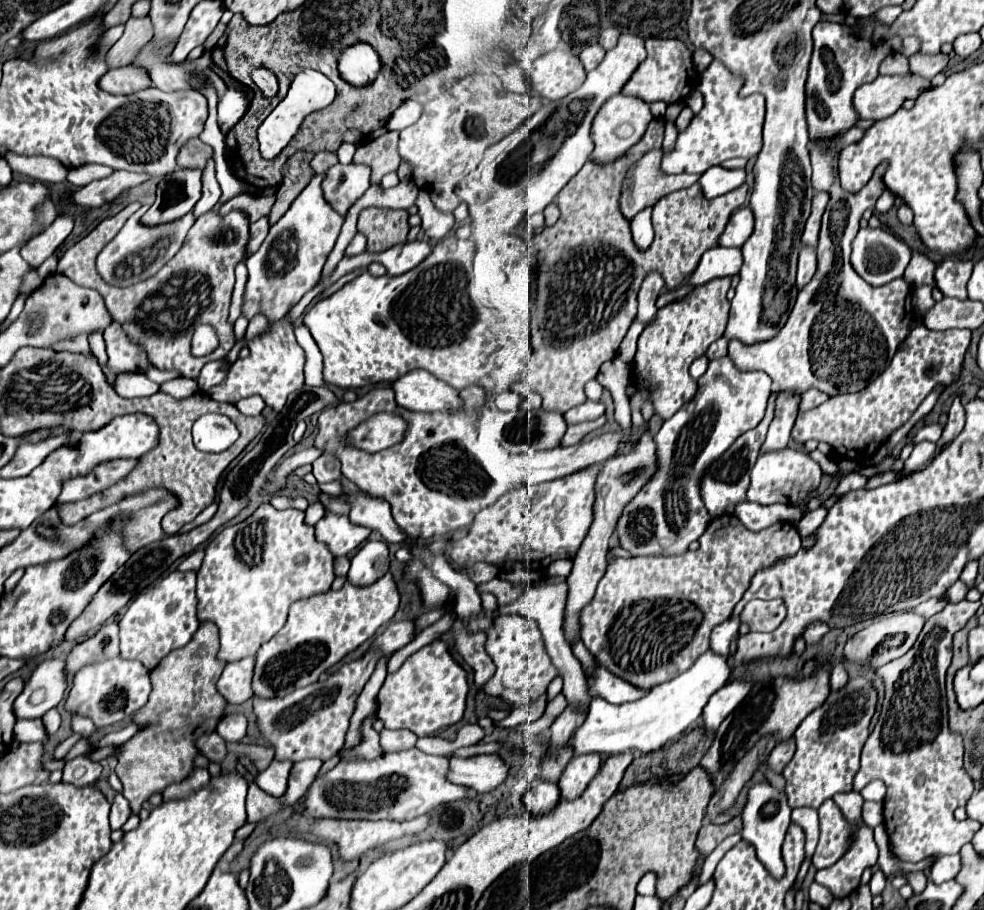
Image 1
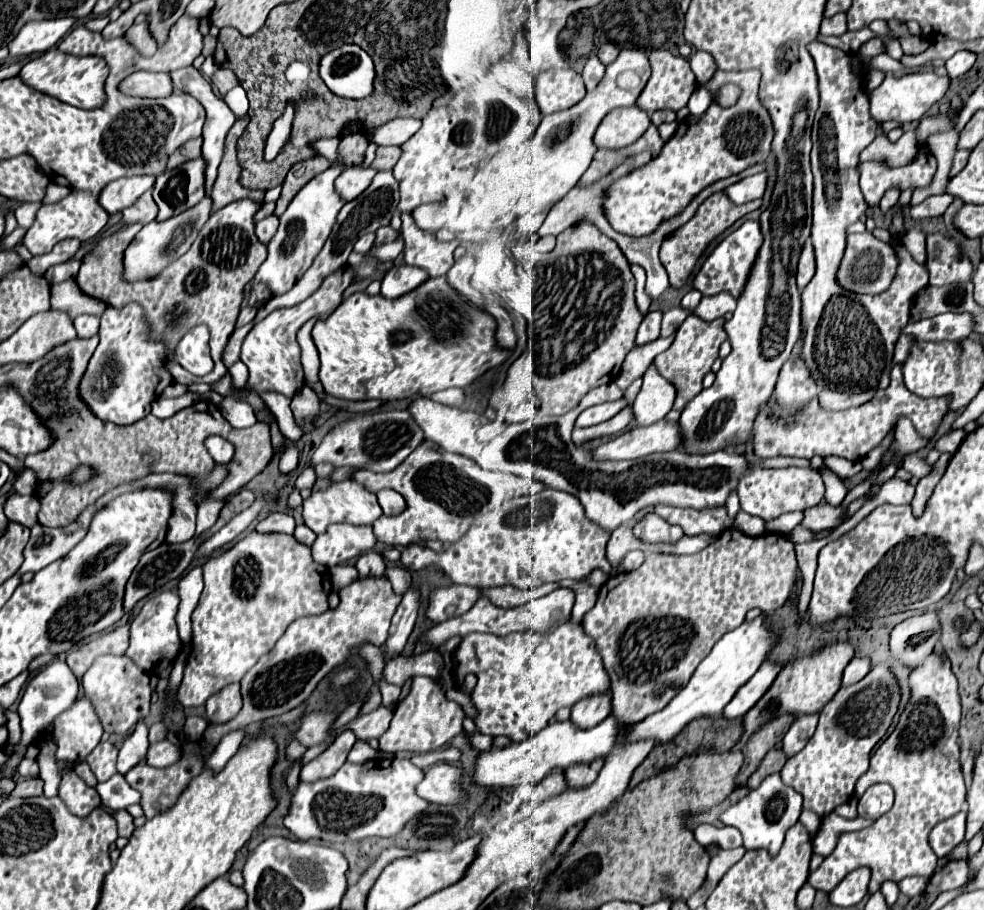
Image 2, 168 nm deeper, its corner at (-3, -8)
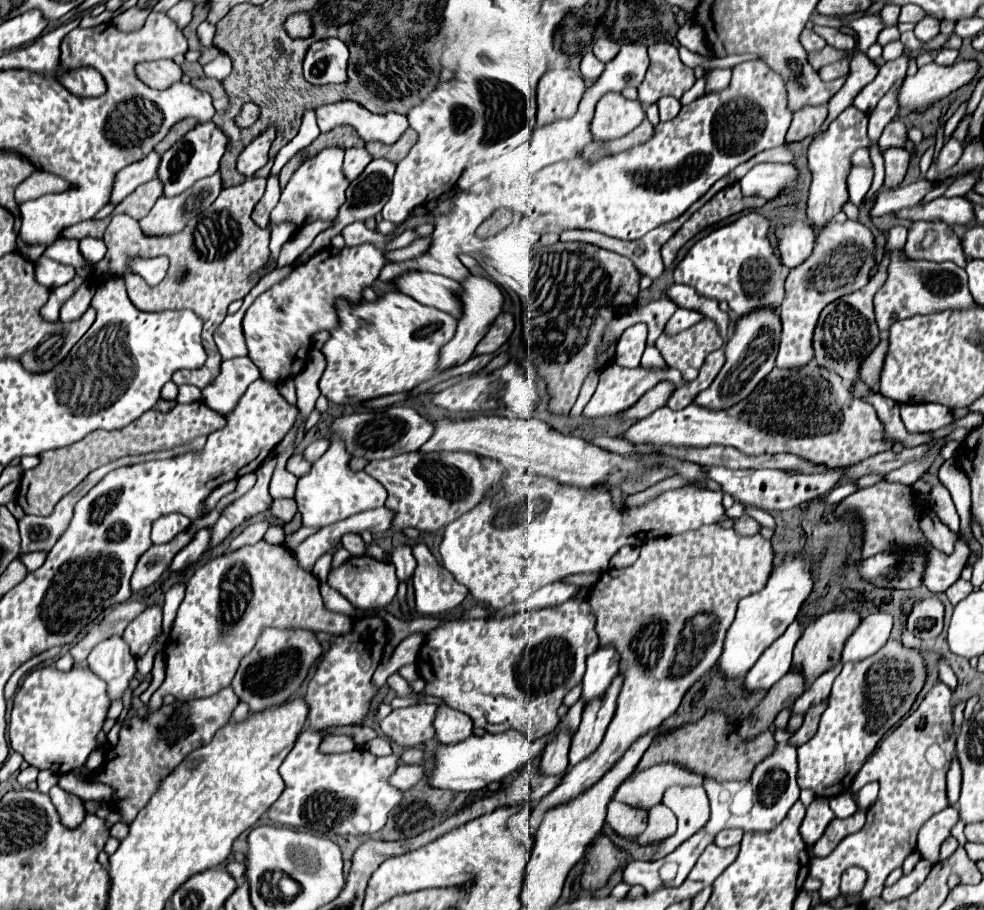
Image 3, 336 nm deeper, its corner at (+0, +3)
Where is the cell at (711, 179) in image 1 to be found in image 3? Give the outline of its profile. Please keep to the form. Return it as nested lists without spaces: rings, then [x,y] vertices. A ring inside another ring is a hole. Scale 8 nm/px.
[[[778,162],[756,164],[740,180],[744,196],[764,196],[766,200],[776,198],[782,190],[792,186],[796,186],[796,168],[792,164],[778,164]]]

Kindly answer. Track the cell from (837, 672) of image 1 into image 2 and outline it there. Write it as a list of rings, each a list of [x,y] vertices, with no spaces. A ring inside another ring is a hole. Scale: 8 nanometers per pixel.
[[[853,657],[849,661],[849,665],[845,667],[843,685],[853,685],[853,683],[861,681],[869,671],[871,671],[871,659],[869,657]]]

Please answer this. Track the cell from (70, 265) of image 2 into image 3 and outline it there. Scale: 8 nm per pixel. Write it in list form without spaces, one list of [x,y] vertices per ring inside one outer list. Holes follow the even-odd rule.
[[[82,238],[80,240],[80,252],[82,252],[84,260],[90,260],[90,264],[94,264],[94,262],[104,258],[106,244],[100,238]]]

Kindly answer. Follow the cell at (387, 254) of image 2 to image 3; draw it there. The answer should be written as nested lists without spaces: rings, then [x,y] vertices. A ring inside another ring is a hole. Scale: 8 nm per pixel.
[[[374,244],[346,246],[340,252],[322,250],[306,264],[296,266],[288,278],[258,296],[244,316],[244,338],[248,358],[260,368],[260,376],[272,384],[298,376],[306,366],[312,334],[338,326],[334,300],[340,296],[350,302],[362,300],[362,288],[378,278],[384,264],[384,254]]]

